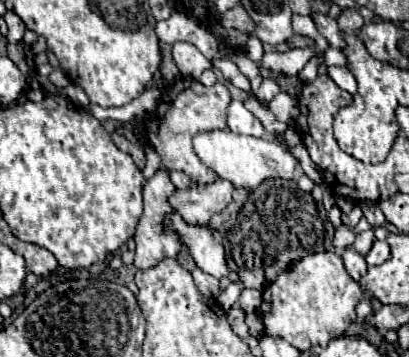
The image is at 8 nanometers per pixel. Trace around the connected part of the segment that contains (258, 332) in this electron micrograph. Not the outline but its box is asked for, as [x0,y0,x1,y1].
[247,313,263,337]

